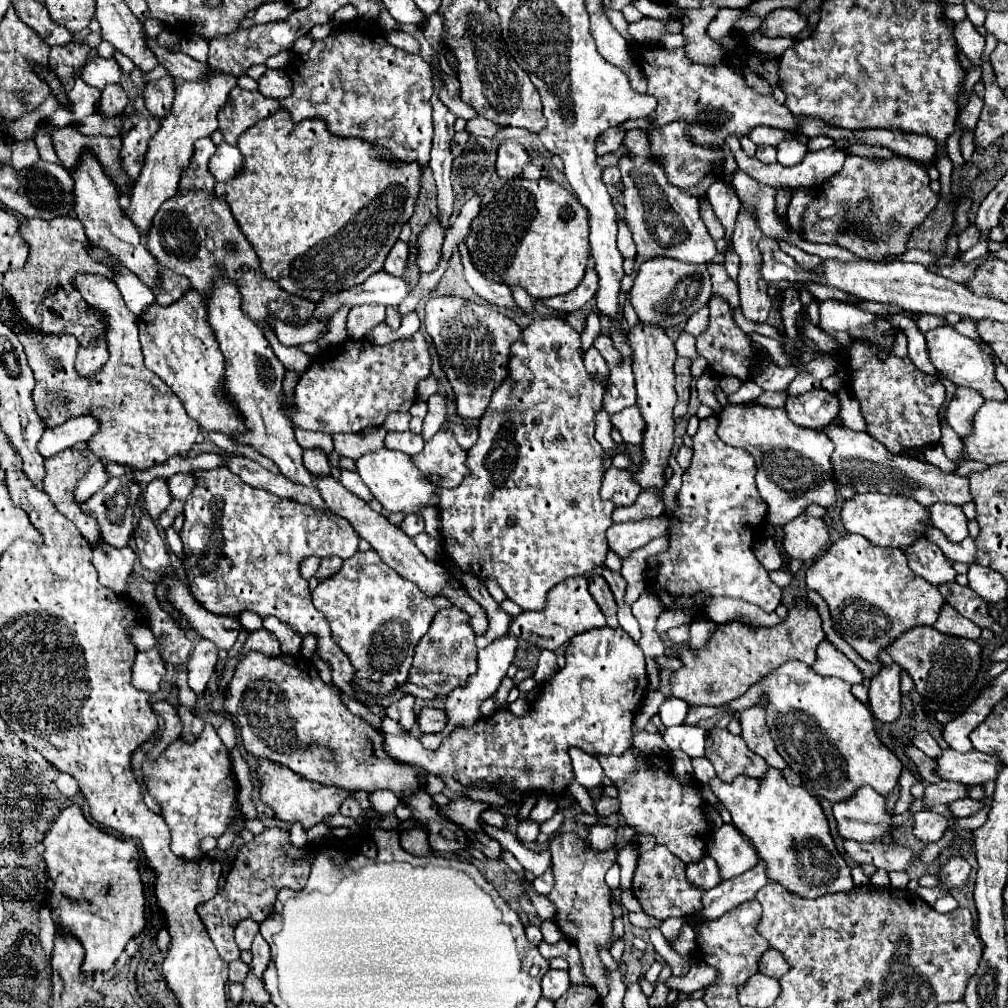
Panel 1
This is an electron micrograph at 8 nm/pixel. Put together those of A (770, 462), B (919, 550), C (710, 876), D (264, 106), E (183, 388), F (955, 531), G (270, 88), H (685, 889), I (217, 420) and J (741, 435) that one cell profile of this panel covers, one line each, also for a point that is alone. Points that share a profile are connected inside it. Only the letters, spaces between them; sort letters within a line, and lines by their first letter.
A J
B
C
D
E I
F
G
H

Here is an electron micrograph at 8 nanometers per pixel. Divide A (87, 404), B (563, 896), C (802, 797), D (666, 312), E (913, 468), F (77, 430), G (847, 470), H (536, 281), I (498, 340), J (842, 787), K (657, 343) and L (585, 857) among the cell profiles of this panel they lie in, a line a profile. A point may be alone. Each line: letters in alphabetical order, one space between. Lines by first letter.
A
B L
C
D
E G
F
H
I
J
K

